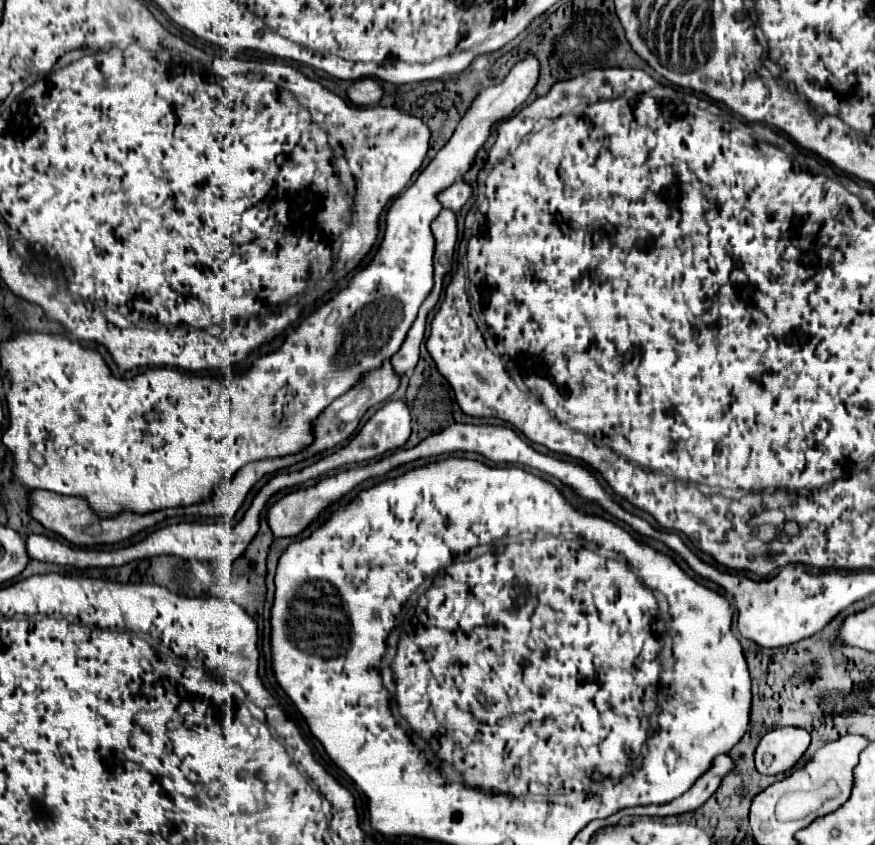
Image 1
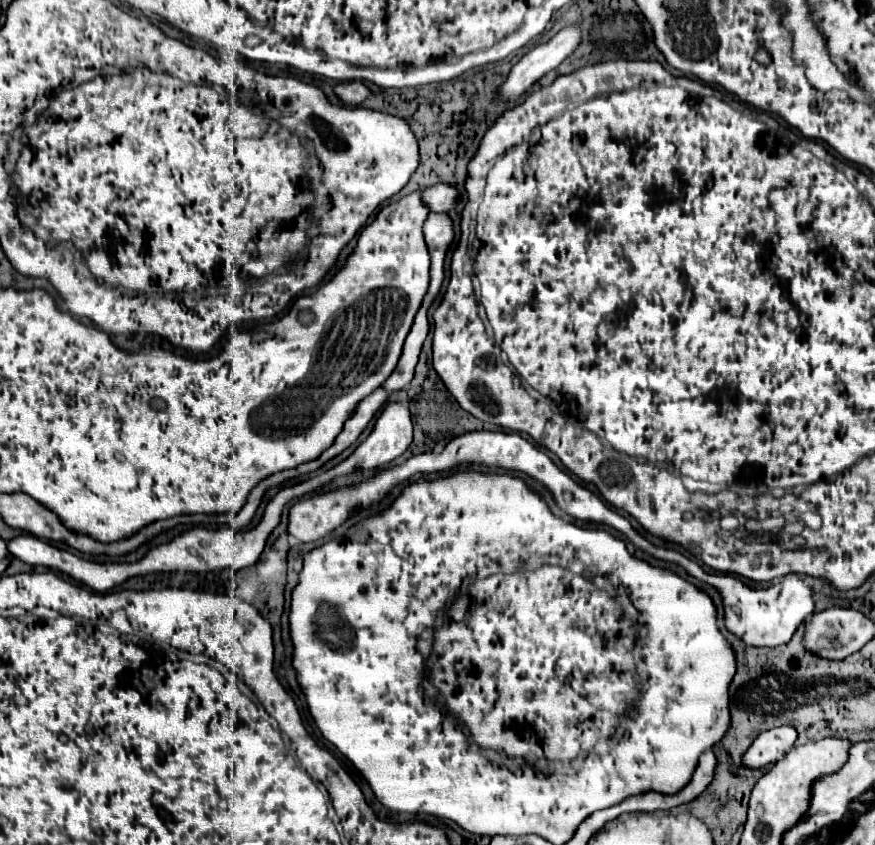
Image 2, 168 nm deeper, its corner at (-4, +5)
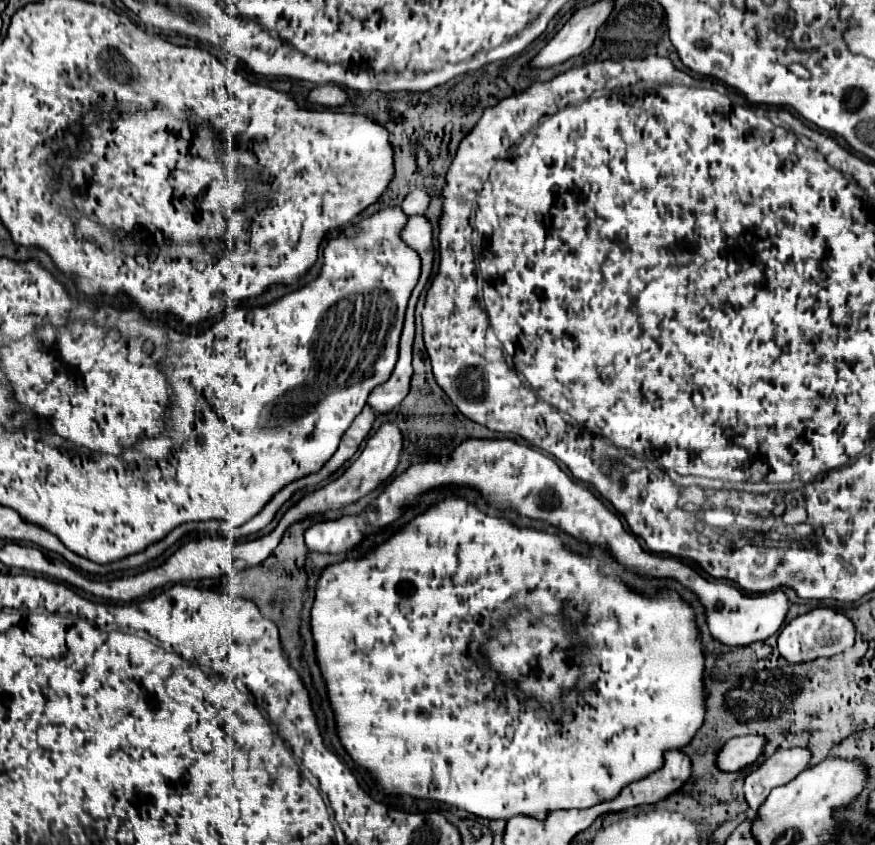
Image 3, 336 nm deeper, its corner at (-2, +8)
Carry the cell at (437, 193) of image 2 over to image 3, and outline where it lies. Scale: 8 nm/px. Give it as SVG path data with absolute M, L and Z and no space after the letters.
M417 189L417 191L411 191L411 193L403 199L401 211L403 211L407 217L411 217L411 215L421 215L421 213L425 213L427 205L429 205L429 195L427 195L425 191Z

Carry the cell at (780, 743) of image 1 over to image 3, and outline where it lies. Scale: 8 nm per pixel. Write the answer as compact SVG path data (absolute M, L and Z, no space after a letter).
M755 735L733 737L717 751L717 767L723 771L739 771L751 765L763 751L763 741L765 737Z

